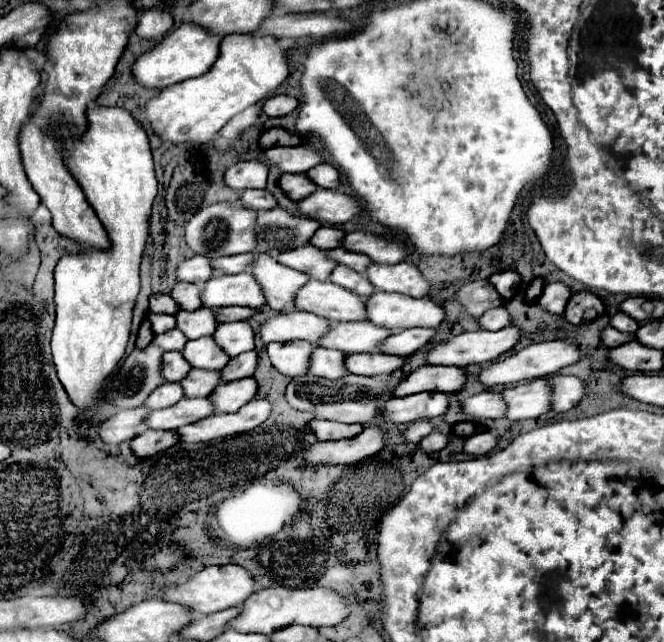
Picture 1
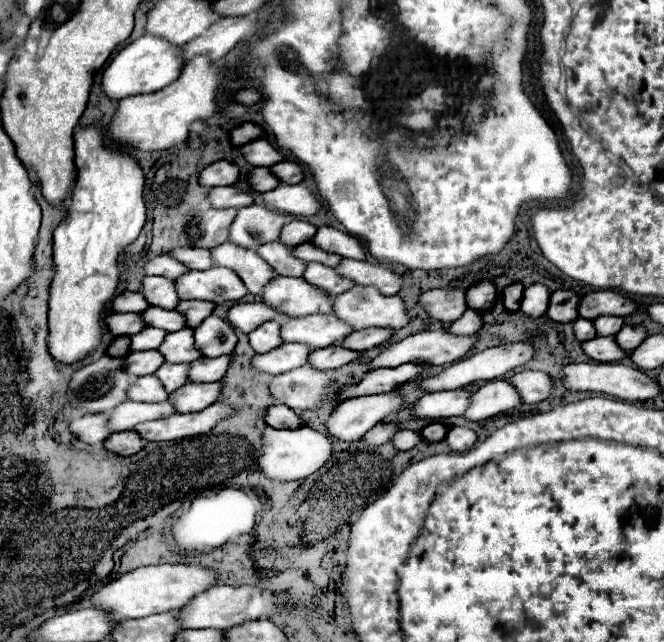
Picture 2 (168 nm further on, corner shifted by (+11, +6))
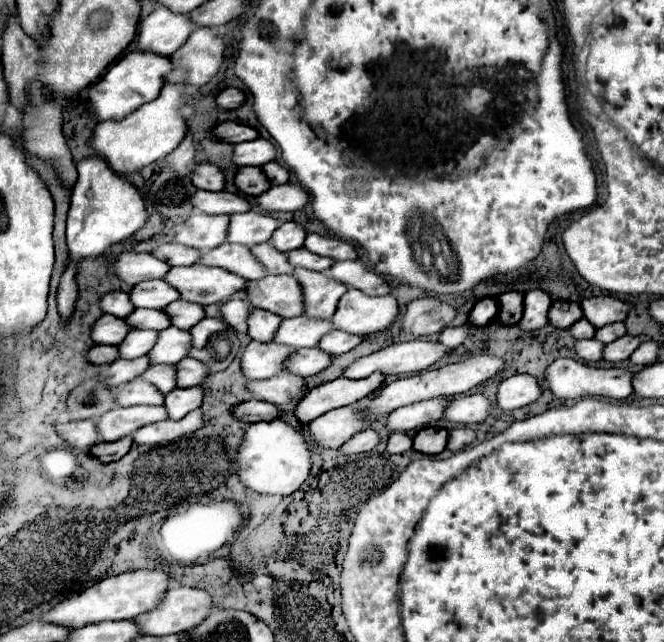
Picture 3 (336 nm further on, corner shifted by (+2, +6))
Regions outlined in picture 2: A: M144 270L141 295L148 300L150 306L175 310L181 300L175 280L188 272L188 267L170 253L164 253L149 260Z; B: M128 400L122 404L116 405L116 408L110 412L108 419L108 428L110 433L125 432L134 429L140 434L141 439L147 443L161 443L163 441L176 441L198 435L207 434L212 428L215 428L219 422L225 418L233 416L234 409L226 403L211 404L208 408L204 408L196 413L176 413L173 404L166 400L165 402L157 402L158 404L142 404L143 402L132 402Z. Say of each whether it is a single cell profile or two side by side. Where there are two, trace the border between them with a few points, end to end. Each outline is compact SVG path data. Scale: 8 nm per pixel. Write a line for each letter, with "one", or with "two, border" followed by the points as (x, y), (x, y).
A: two, border (145, 276), (163, 275), (174, 281)
B: two, border (175, 413), (137, 423), (132, 428)

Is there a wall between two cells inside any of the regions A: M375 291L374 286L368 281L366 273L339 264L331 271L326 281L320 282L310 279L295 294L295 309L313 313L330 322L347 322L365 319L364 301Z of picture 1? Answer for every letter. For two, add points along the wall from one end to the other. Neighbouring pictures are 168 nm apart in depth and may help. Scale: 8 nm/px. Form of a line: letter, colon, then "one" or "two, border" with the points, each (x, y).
A: two, border (327, 279), (346, 288), (365, 299)

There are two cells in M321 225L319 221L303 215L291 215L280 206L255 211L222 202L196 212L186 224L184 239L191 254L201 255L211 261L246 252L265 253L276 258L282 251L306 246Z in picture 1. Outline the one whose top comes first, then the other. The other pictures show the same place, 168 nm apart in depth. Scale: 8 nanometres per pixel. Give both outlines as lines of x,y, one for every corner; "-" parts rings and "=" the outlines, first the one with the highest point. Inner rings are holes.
226,202
199,210
185,227
184,239
191,254
201,255
213,261
222,256
254,252
256,247
254,224
257,214
258,211
253,209
239,208
=
280,206
258,210
254,224
254,253
265,253
276,258
282,251
306,246
321,225
315,219
300,214
291,215

